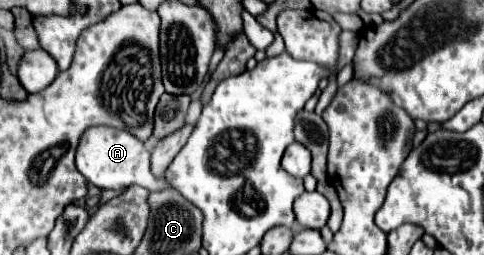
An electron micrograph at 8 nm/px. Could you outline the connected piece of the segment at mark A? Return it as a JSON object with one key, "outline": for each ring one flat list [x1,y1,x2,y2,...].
{"outline":[[90,127,80,137,76,149,76,167,88,183,98,189,126,189,130,185,142,185,148,191,160,191,170,187,165,178,152,175,148,147,132,133,114,127]]}

